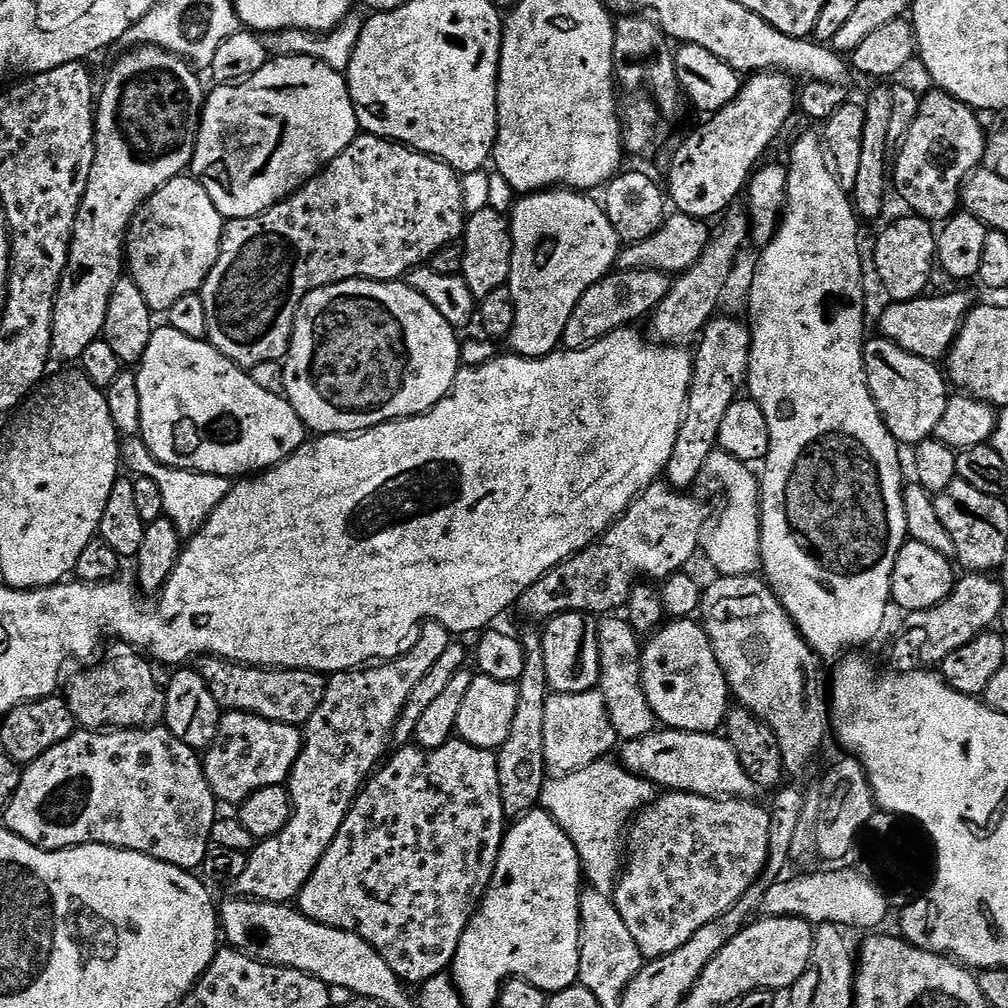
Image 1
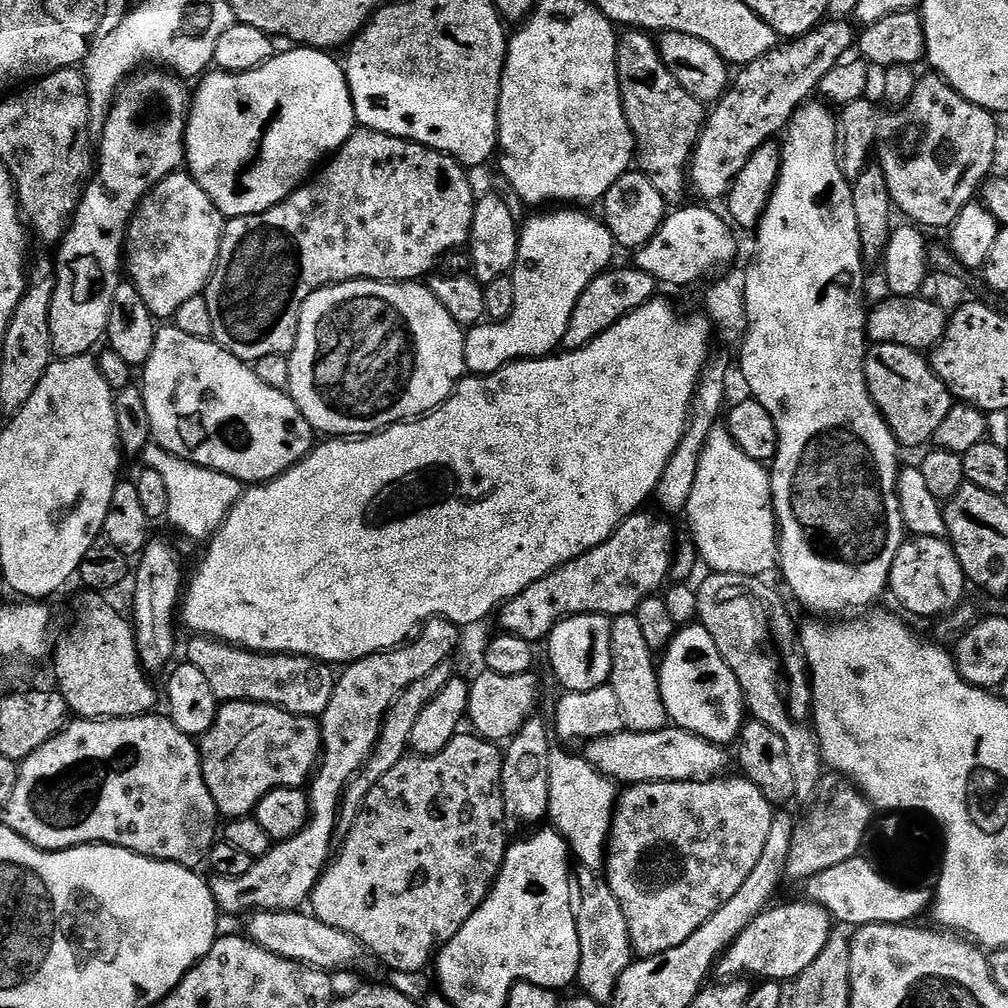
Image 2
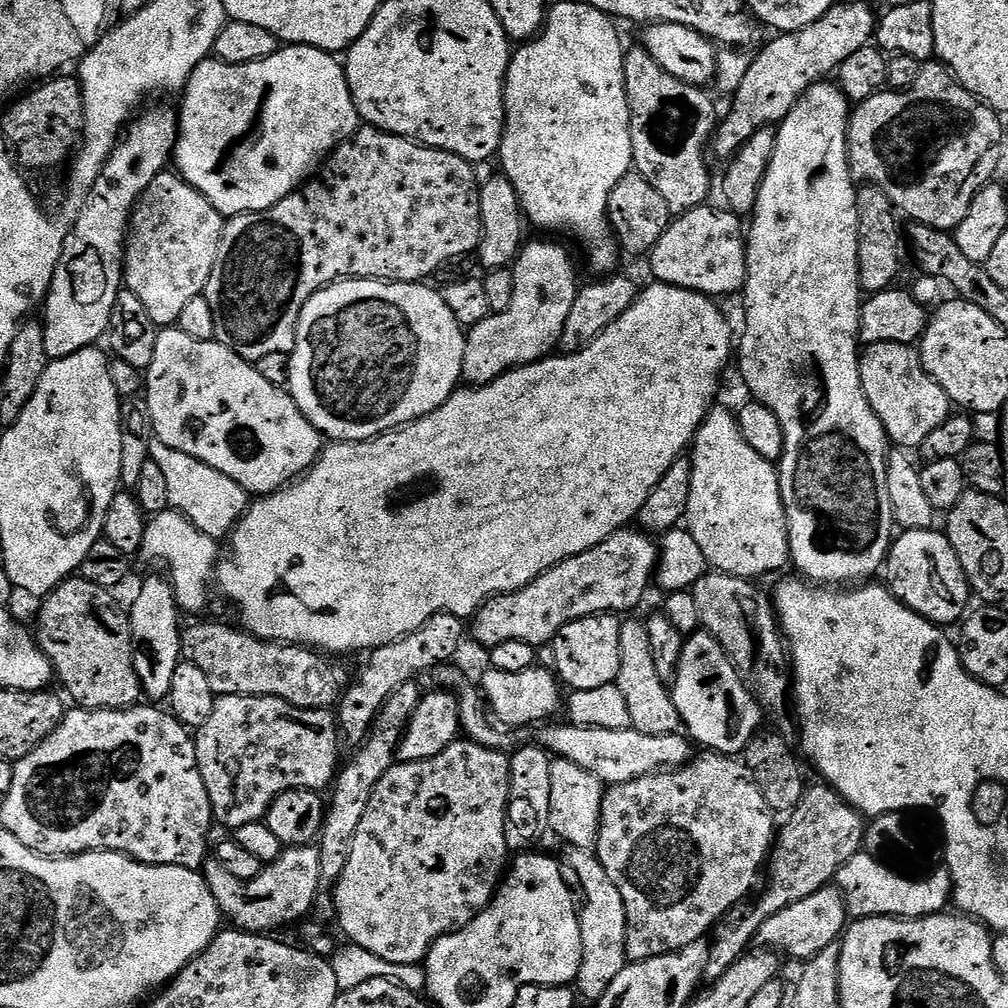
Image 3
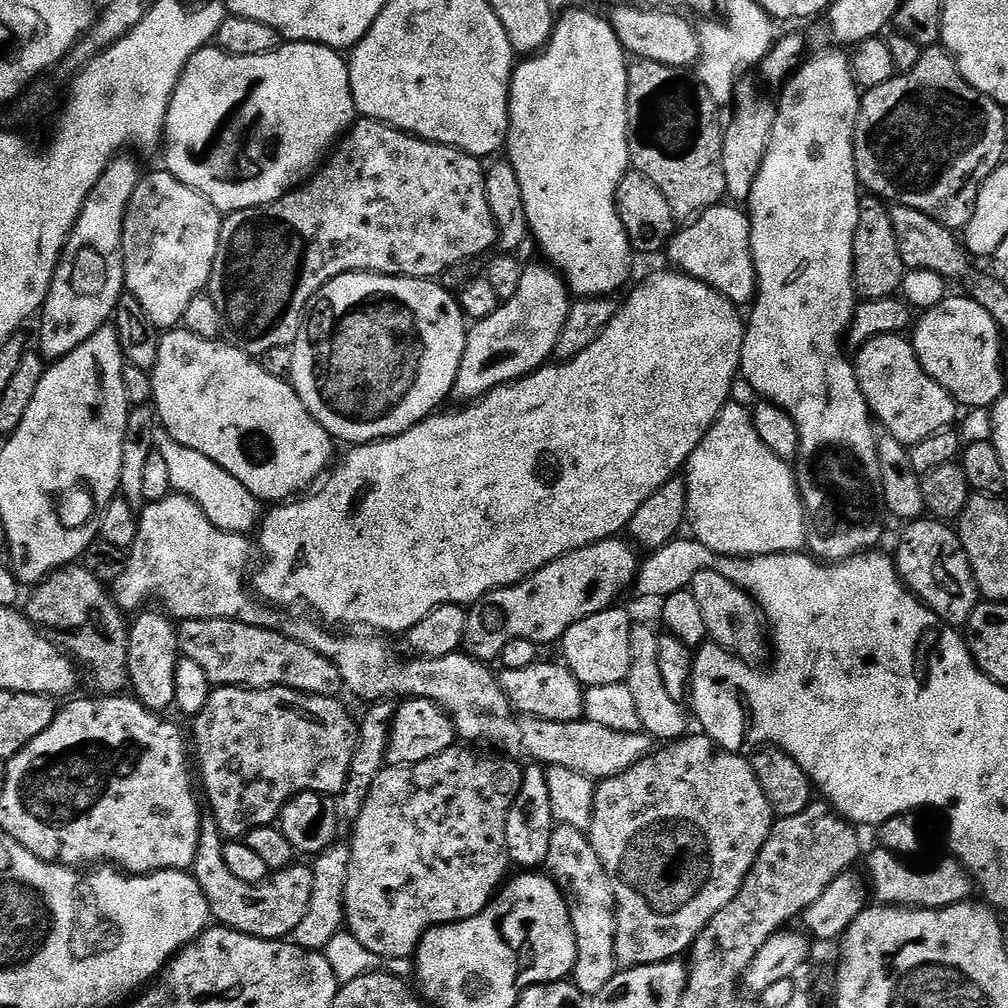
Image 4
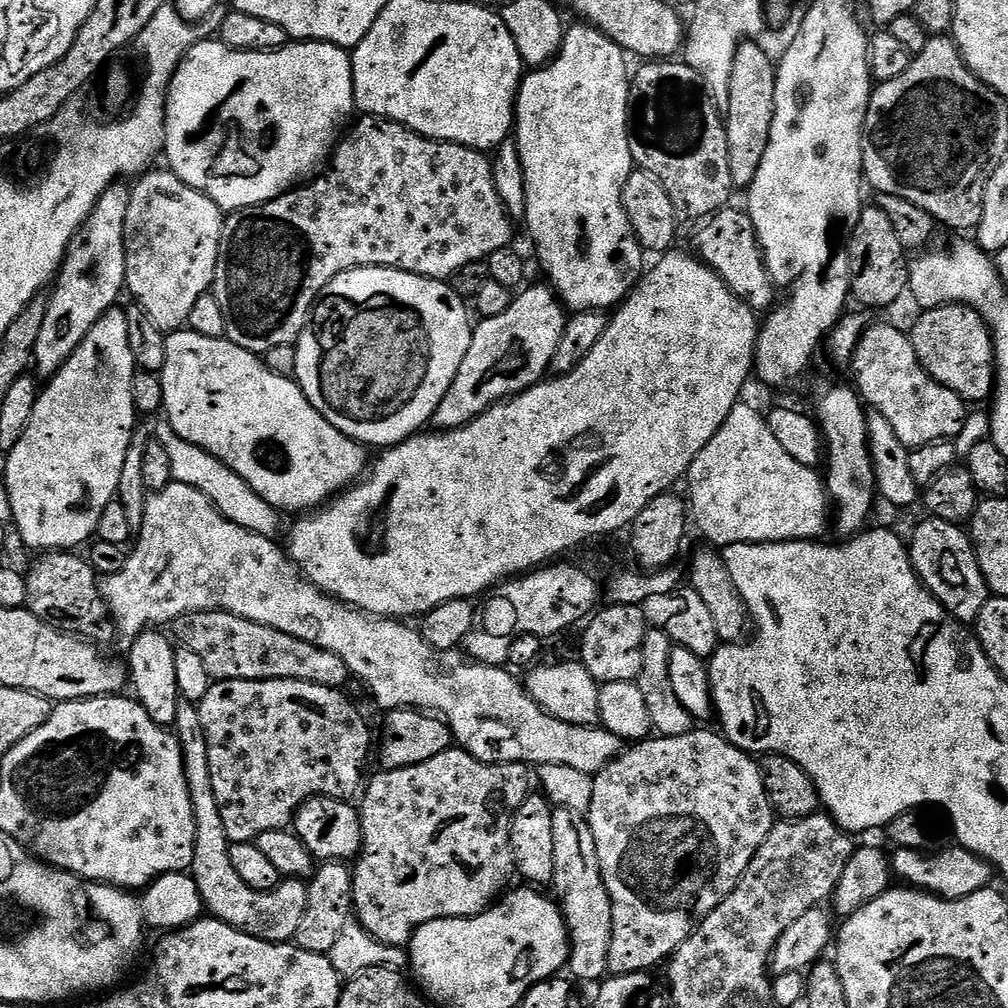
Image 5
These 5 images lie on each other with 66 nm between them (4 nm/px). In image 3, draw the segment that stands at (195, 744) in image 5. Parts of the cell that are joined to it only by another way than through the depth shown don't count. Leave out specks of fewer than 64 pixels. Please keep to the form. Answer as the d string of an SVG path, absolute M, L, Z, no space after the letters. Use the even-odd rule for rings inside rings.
M316 846L285 847L276 861L261 867L258 878L249 880L234 878L215 858L209 858L204 861L202 875L225 921L233 920L242 932L272 934L275 928L284 928L315 909L316 896L321 892L320 850Z

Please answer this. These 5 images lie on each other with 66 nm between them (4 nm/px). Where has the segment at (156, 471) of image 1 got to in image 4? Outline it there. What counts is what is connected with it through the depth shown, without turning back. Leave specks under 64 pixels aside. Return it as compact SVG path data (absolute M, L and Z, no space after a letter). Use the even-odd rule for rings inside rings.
M158 430L154 434L156 443L155 451L162 454L162 459L166 462L166 467L170 473L170 482L172 483L173 493L181 496L190 497L197 506L218 526L218 530L227 532L239 532L241 534L252 534L257 531L258 525L262 519L262 504L257 500L234 474L230 474L218 462L210 462L206 454L198 454L198 450L190 450L163 430Z

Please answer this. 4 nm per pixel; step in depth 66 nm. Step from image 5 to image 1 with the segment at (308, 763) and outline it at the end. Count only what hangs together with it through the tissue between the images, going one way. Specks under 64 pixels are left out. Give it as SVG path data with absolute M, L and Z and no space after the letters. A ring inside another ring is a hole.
M225 711L214 742L202 756L206 782L221 805L239 806L266 786L284 784L303 745L303 731L295 724L274 722L250 712Z

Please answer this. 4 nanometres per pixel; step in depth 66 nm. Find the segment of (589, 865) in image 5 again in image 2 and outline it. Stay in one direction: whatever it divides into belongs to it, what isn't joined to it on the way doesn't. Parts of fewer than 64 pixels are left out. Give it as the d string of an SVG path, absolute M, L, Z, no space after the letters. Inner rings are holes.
M581 871L578 876L578 892L584 897L579 897L578 911L576 913L576 925L578 926L578 938L580 939L580 965L575 983L580 984L579 991L589 996L597 1006L611 1005L618 978L632 965L634 953L632 951L632 939L626 922L626 914L618 902L618 898L612 892L607 879L600 880L595 871Z

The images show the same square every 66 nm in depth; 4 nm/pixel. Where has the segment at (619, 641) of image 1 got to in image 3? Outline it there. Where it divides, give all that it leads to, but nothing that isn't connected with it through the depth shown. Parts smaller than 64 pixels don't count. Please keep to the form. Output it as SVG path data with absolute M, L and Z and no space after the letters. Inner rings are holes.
M625 619L622 630L622 666L618 670L616 685L626 697L630 709L632 727L642 734L677 734L682 725L678 706L674 706L669 685L658 678L658 666L654 666L654 646L650 642L650 630L641 620Z

